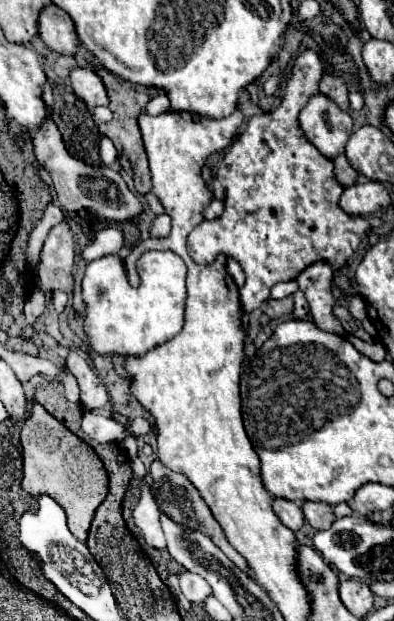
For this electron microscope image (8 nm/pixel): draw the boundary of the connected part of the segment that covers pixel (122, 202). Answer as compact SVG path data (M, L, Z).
M47 115L41 123L41 127L33 133L33 145L35 145L35 157L37 157L39 165L45 171L49 171L49 175L53 179L57 201L63 211L78 213L81 209L91 209L97 215L113 219L113 221L135 219L141 213L141 203L127 189L123 177L117 171L113 171L109 167L93 167L93 165L87 165L81 159L75 159L69 155L51 115Z

